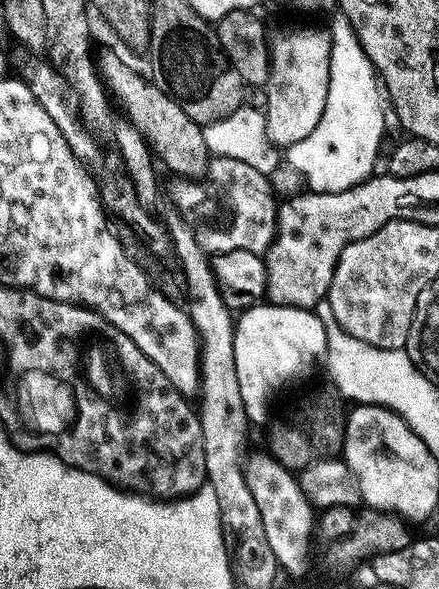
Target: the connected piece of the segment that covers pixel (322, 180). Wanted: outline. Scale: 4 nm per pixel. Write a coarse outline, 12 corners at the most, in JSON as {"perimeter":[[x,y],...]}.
{"perimeter":[[351,23],[331,28],[325,110],[285,153],[312,192],[369,180],[379,78]]}

